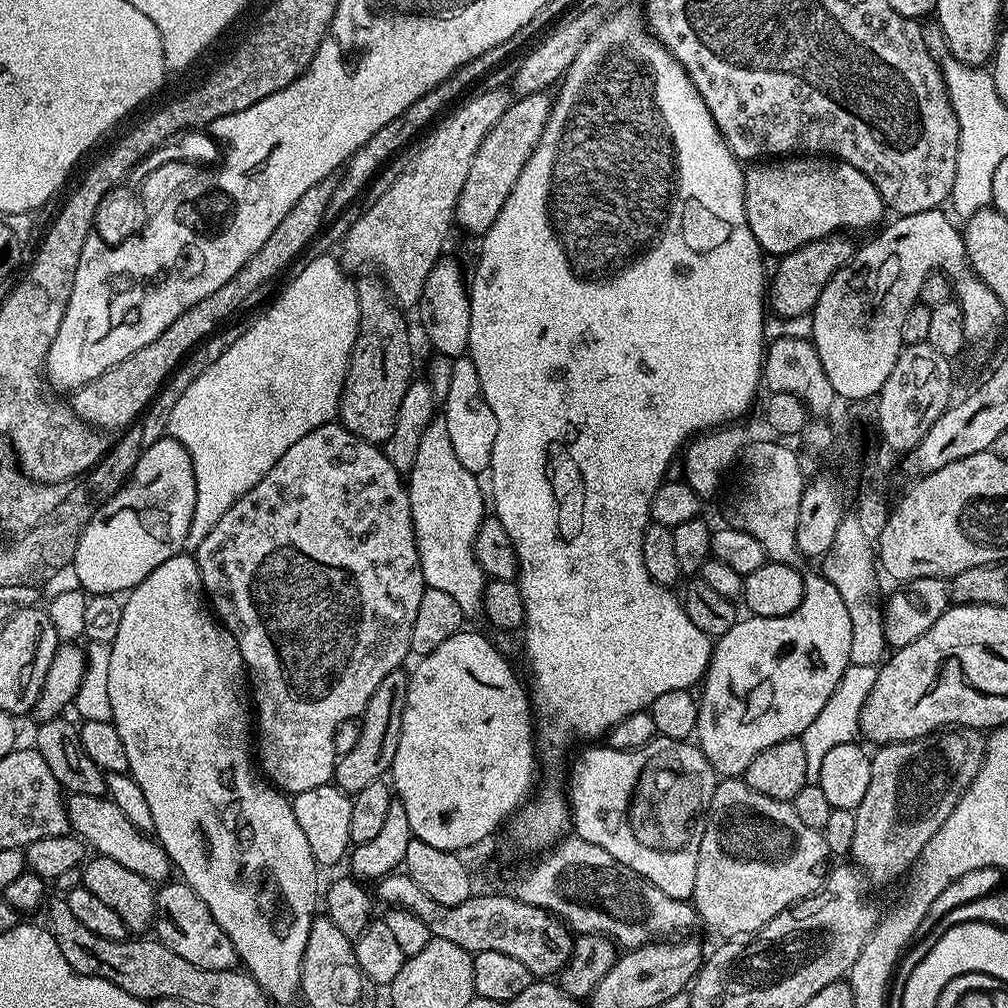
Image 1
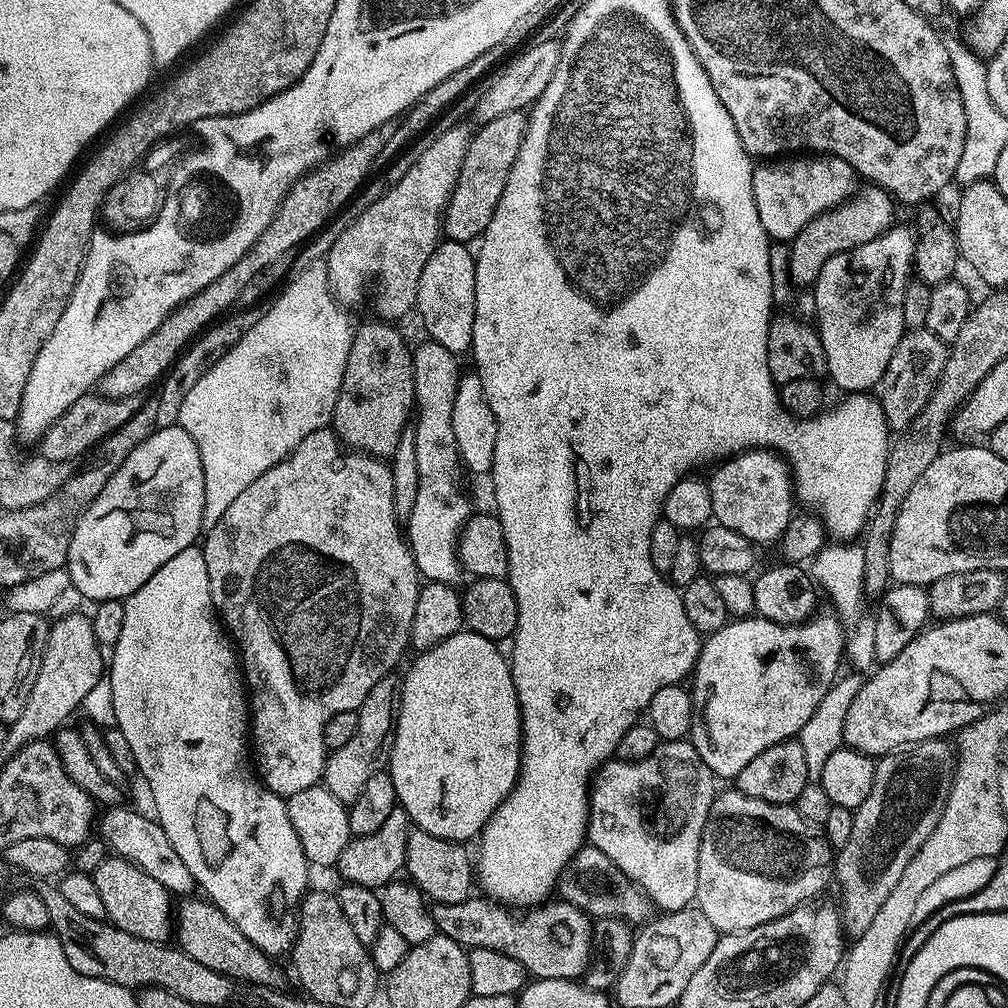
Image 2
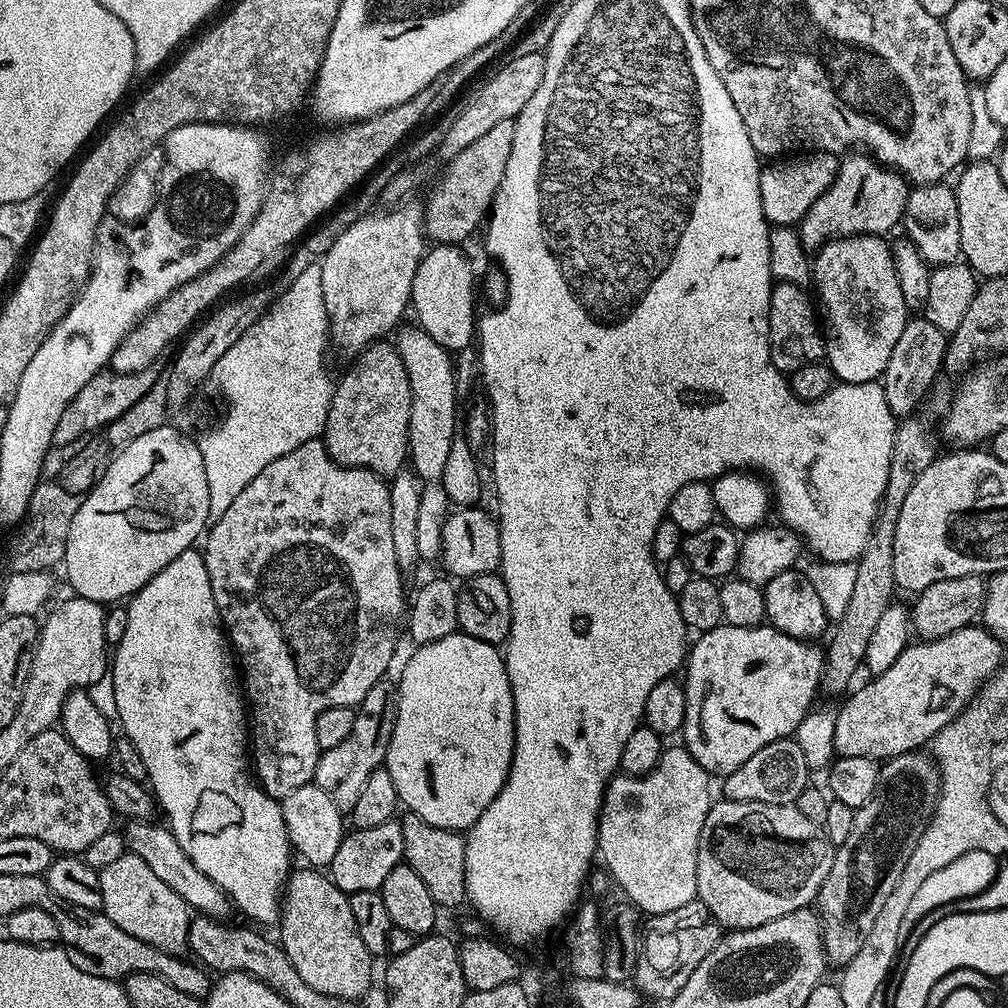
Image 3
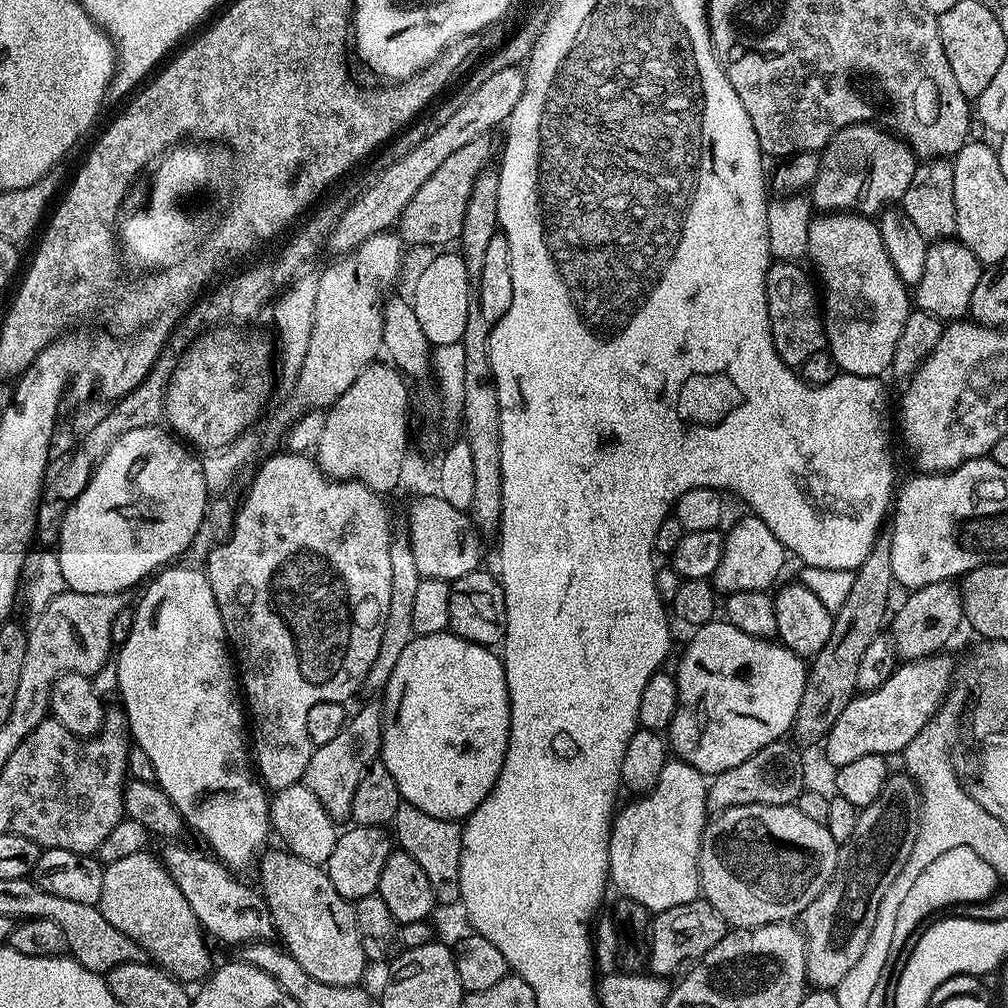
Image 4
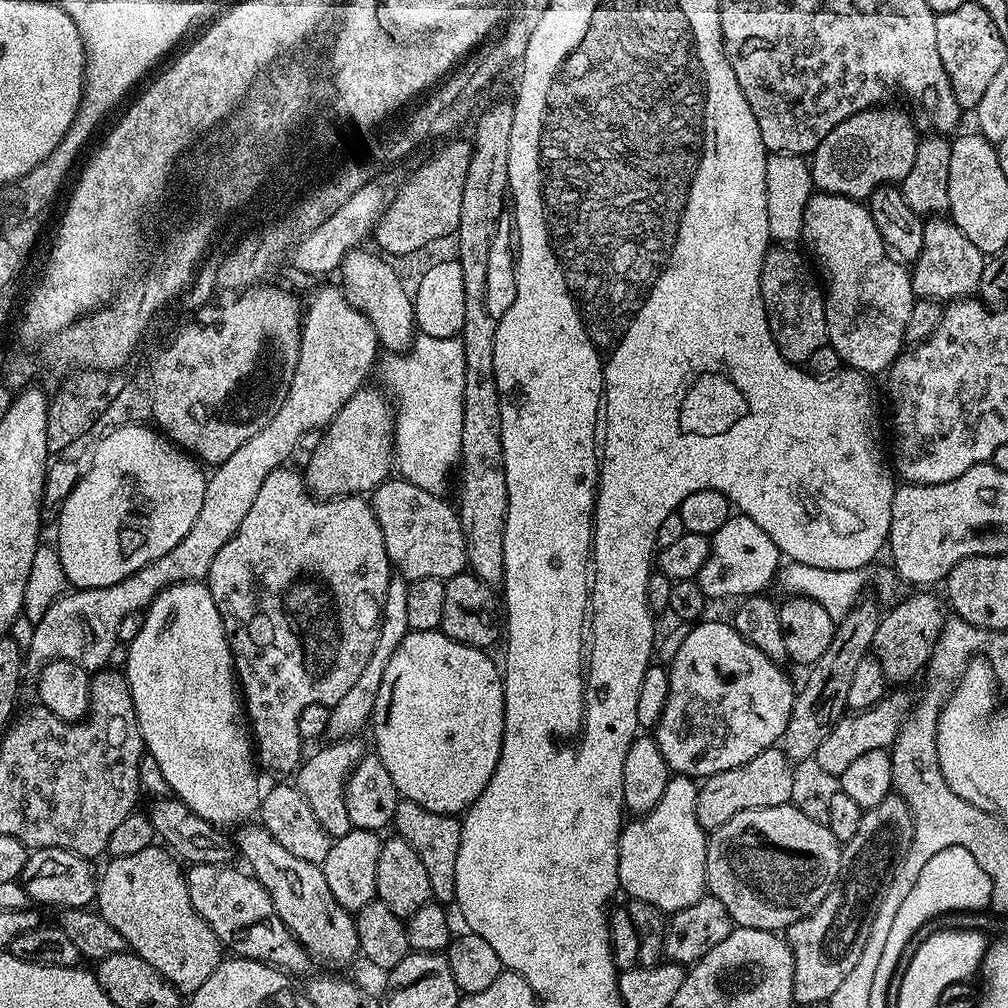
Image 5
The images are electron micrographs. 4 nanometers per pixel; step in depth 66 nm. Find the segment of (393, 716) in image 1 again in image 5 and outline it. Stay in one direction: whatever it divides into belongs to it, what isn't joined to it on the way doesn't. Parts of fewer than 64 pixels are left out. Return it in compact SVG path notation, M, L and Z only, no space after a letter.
M351 738L325 743L325 748L318 749L305 764L299 765L295 773L297 776L294 776L296 788L306 798L306 802L310 802L310 810L314 810L314 818L322 822L322 830L326 830L326 834L333 838L344 836L353 829L350 813L346 811L344 783L348 780L350 769L366 754L366 748L360 740Z

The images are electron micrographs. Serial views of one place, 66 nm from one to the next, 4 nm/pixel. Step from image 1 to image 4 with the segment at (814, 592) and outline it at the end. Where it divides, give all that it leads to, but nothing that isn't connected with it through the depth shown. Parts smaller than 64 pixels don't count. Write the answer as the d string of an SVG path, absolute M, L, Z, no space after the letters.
M724 618L701 624L693 632L680 665L674 668L678 710L674 710L666 736L679 759L711 778L742 766L746 758L793 731L809 665L805 657L794 654L785 644L742 634Z

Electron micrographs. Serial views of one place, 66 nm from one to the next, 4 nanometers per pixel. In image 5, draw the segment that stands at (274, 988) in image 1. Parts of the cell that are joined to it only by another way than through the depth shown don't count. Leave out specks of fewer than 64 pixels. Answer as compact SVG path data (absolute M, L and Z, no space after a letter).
M204 582L170 585L152 600L144 616L142 630L131 637L126 675L147 755L162 766L176 799L206 818L206 822L217 826L243 825L259 813L262 787L256 781L256 768L252 765L254 740L238 691L231 647L211 590Z

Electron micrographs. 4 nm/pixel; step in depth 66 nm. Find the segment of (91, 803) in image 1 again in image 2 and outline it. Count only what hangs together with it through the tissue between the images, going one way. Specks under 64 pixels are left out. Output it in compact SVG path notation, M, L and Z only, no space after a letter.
M124 807L104 808L99 813L99 839L103 840L115 855L121 856L123 860L131 860L133 864L146 870L146 874L150 874L150 878L154 878L154 882L161 884L169 894L175 894L180 898L187 897L191 893L188 891L197 887L196 879L194 874L190 874L186 862L178 858L174 846L170 846L166 838L166 830L162 830L159 820L151 815L143 816L132 808Z

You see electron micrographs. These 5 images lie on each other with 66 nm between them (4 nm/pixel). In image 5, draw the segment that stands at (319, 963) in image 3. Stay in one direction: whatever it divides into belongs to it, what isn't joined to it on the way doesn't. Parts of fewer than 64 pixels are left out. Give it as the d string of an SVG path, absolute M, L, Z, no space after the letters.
M248 822L237 827L234 844L239 855L241 852L249 864L247 867L251 875L256 877L266 894L270 894L270 902L274 902L278 919L292 931L296 941L305 948L313 961L348 964L352 959L357 959L360 943L353 913L338 906L334 894L330 894L330 886L326 886L326 874L321 865L290 854L290 850L281 846L259 822Z

